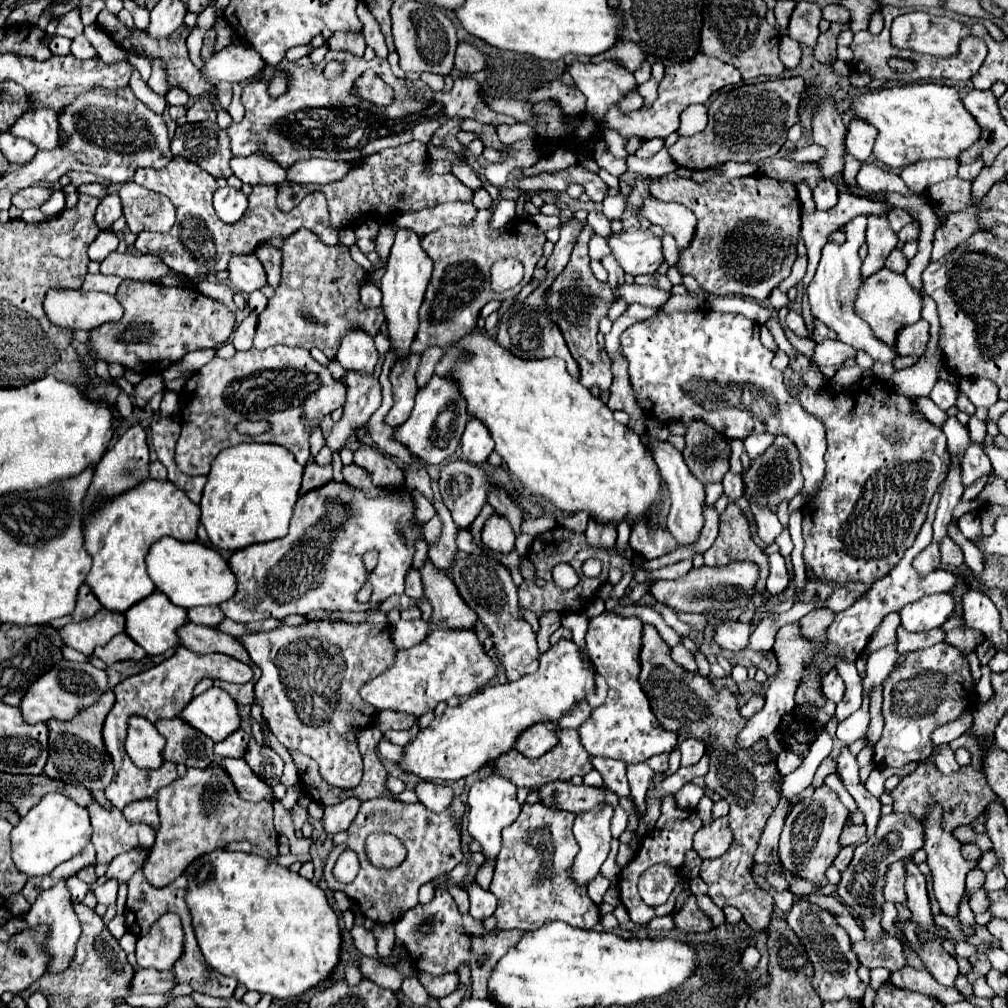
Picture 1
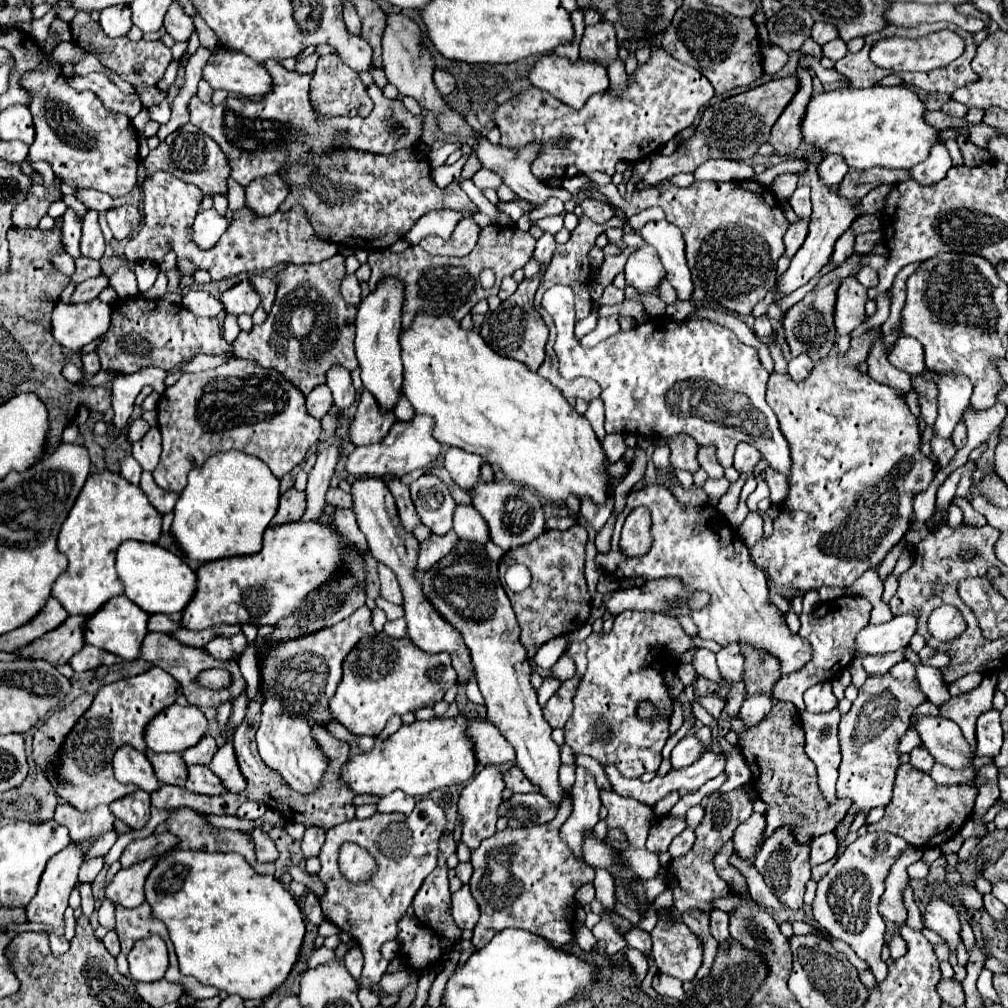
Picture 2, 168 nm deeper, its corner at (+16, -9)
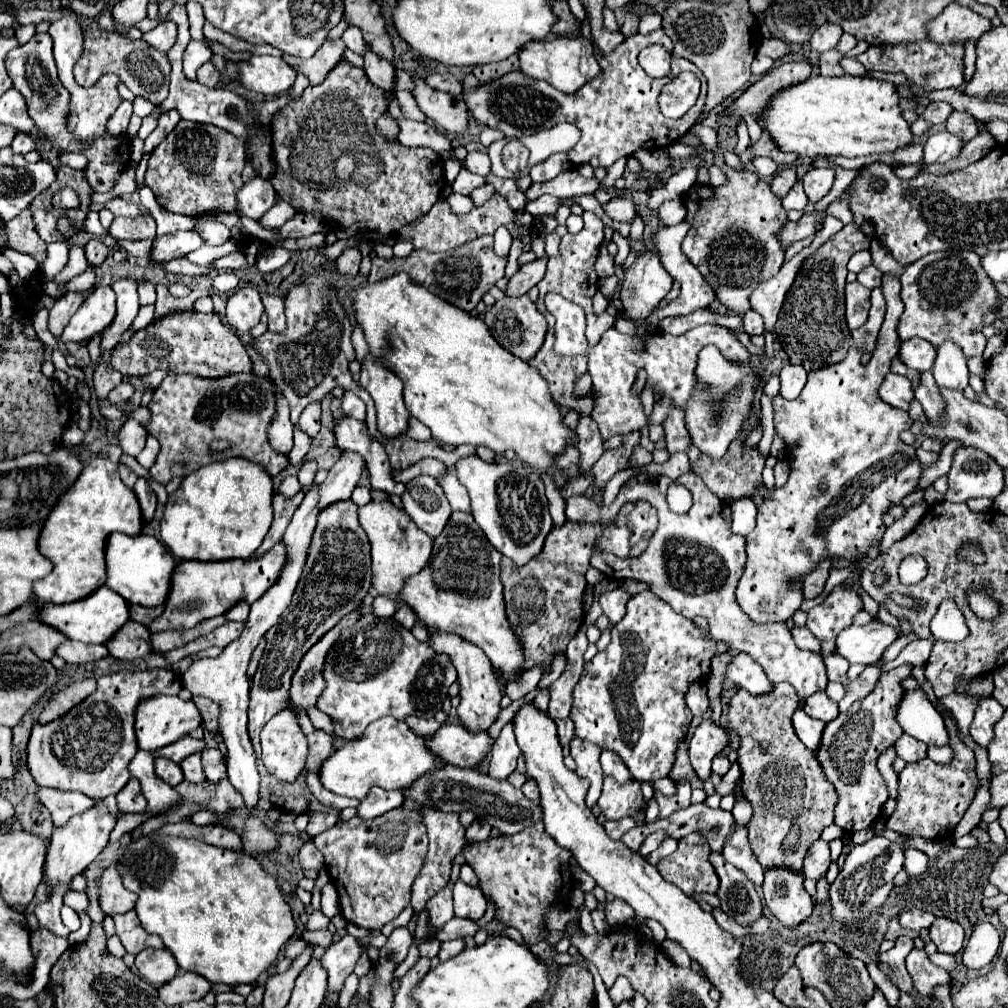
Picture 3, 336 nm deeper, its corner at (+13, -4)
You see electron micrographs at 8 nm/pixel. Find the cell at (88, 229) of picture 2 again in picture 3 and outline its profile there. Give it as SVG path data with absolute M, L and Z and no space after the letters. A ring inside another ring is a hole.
M89 240L87 248L85 248L85 256L91 266L101 266L105 262L105 258L109 256L109 248L101 240Z

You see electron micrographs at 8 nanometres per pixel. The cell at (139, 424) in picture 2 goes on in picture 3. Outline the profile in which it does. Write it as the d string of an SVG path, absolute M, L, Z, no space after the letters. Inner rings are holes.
M127 420L119 432L119 446L125 454L129 456L137 456L143 448L145 448L145 440L147 440L147 432L145 428L137 422L137 420Z

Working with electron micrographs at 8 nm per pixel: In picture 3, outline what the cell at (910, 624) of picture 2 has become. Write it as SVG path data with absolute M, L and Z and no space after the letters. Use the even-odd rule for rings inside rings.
M869 622L865 626L849 626L835 640L835 652L849 664L875 664L883 650L897 638L895 630L883 622Z

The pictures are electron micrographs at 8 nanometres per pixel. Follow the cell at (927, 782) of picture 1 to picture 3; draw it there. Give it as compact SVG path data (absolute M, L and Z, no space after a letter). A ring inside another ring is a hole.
M947 718L945 725L949 734L949 746L953 750L953 760L949 764L935 764L933 760L923 758L905 766L905 770L899 774L897 808L887 818L889 830L907 836L923 836L929 840L945 840L953 836L955 826L969 808L979 786L979 780L975 776L975 756L959 740L955 720Z

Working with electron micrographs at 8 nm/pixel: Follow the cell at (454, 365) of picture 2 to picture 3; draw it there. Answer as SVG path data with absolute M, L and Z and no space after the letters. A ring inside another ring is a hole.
M405 272L375 284L353 286L351 302L371 358L381 360L403 380L407 410L431 430L437 442L511 448L539 470L553 466L553 456L565 448L571 430L565 428L541 374L501 348L481 318L413 284Z

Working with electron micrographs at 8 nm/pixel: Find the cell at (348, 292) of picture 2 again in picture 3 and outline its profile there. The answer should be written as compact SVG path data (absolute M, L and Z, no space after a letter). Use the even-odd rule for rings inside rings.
M345 246L345 250L341 252L341 256L335 260L337 262L337 270L347 276L353 278L359 272L359 264L361 264L361 252L359 246Z

